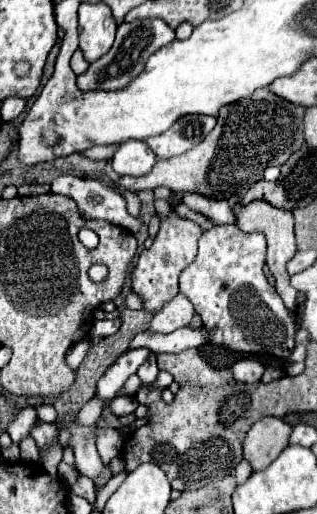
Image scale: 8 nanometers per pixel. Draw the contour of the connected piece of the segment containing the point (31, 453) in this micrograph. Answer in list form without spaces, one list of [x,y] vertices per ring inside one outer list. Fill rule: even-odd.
[[[33,438],[23,440],[23,444],[21,444],[21,460],[23,462],[35,462],[35,460],[39,460],[39,450],[37,450]]]

